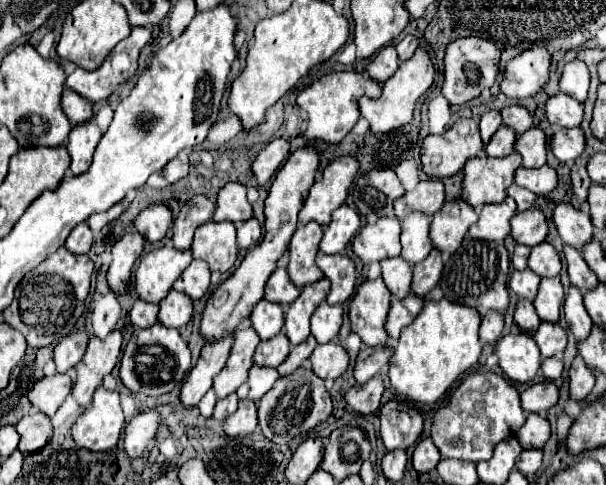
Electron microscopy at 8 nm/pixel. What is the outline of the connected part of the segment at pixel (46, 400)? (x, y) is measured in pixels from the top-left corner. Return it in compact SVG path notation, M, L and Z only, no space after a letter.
M56 373L52 377L42 377L40 381L36 381L32 391L28 393L28 399L34 407L52 417L64 403L64 399L70 395L70 391L72 379L66 373Z

